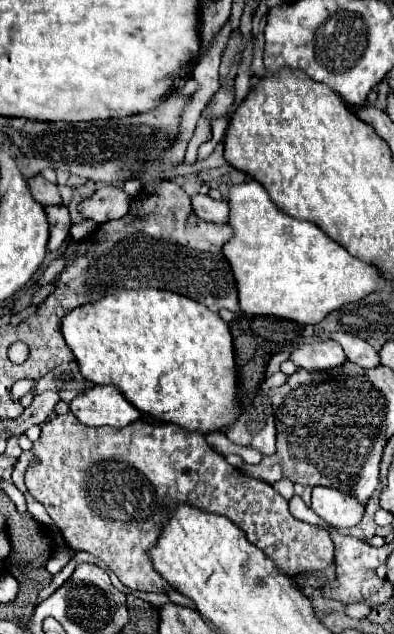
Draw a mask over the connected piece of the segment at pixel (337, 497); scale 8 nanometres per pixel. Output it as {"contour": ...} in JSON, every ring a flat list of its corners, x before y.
{"contour":[[313,487,311,509,337,529,357,525,365,511,365,507,355,497,331,487]]}

